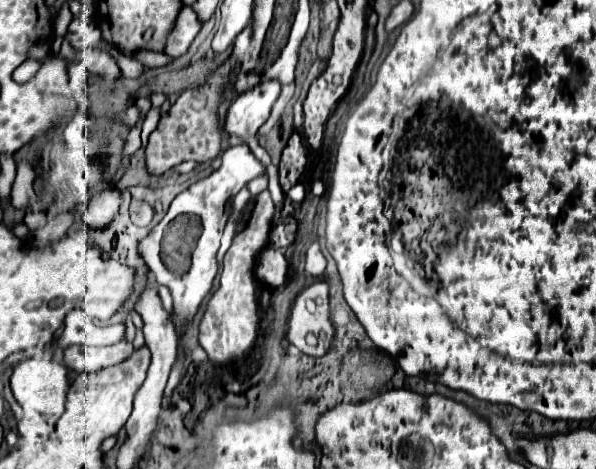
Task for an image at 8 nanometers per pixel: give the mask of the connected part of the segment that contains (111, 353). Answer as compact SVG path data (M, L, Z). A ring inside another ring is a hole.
M123 338L121 342L113 344L113 346L105 346L105 348L91 348L89 352L83 354L83 362L77 374L91 374L97 372L101 368L113 366L123 362L129 354L133 352L133 346Z

